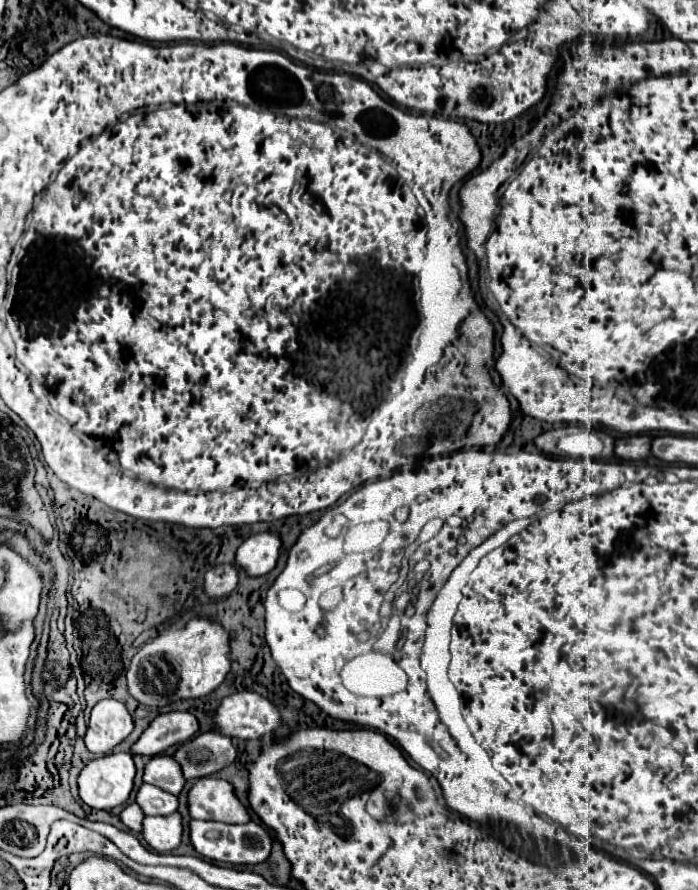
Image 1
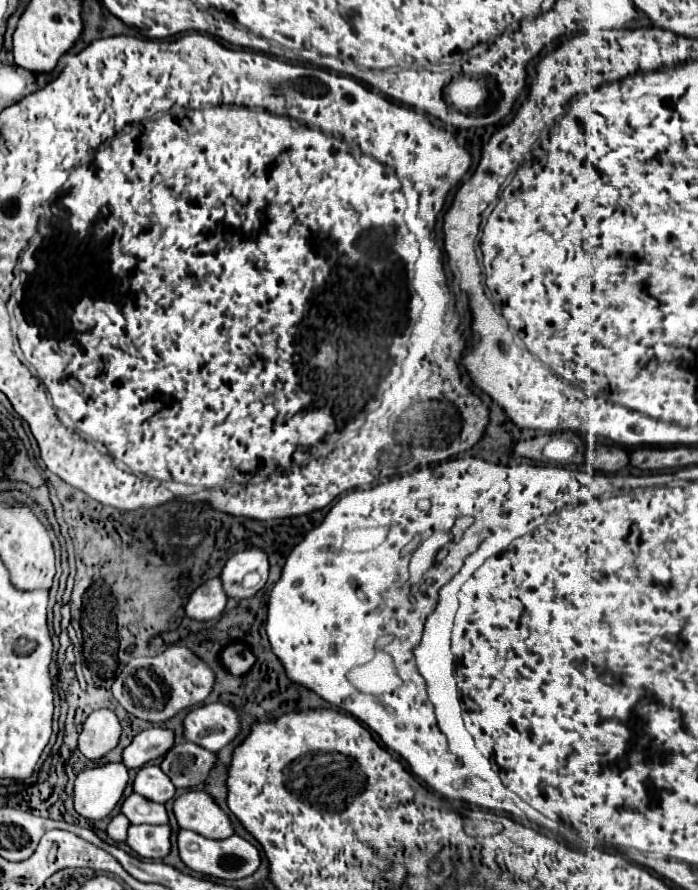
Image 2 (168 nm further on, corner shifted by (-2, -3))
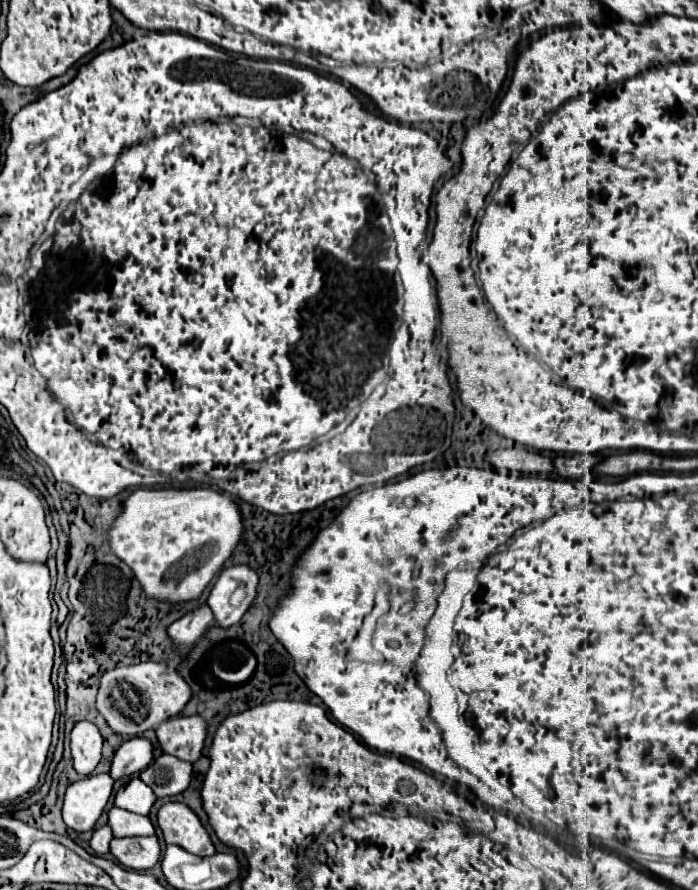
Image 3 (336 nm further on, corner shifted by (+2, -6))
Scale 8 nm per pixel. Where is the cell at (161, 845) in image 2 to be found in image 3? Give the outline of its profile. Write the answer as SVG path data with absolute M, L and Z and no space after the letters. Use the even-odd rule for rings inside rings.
M157 836L113 838L111 854L125 868L151 870L159 862L159 842Z

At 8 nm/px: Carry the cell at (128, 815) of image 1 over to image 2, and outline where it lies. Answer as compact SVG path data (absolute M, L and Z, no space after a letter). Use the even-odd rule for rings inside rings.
M115 815L107 827L107 833L111 835L113 841L125 841L125 835L127 835L127 829L129 829L129 819L125 819L125 815Z

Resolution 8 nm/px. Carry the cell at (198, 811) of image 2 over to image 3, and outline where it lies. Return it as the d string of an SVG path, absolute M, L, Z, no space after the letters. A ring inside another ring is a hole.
M167 802L157 812L157 824L163 832L165 844L181 846L189 854L215 854L211 838L193 810L181 802Z

